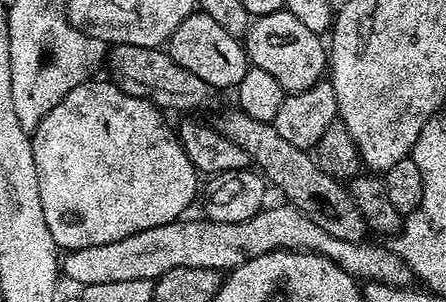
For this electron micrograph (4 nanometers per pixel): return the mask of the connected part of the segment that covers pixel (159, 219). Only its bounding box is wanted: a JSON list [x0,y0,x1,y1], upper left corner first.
[30,81,197,251]

